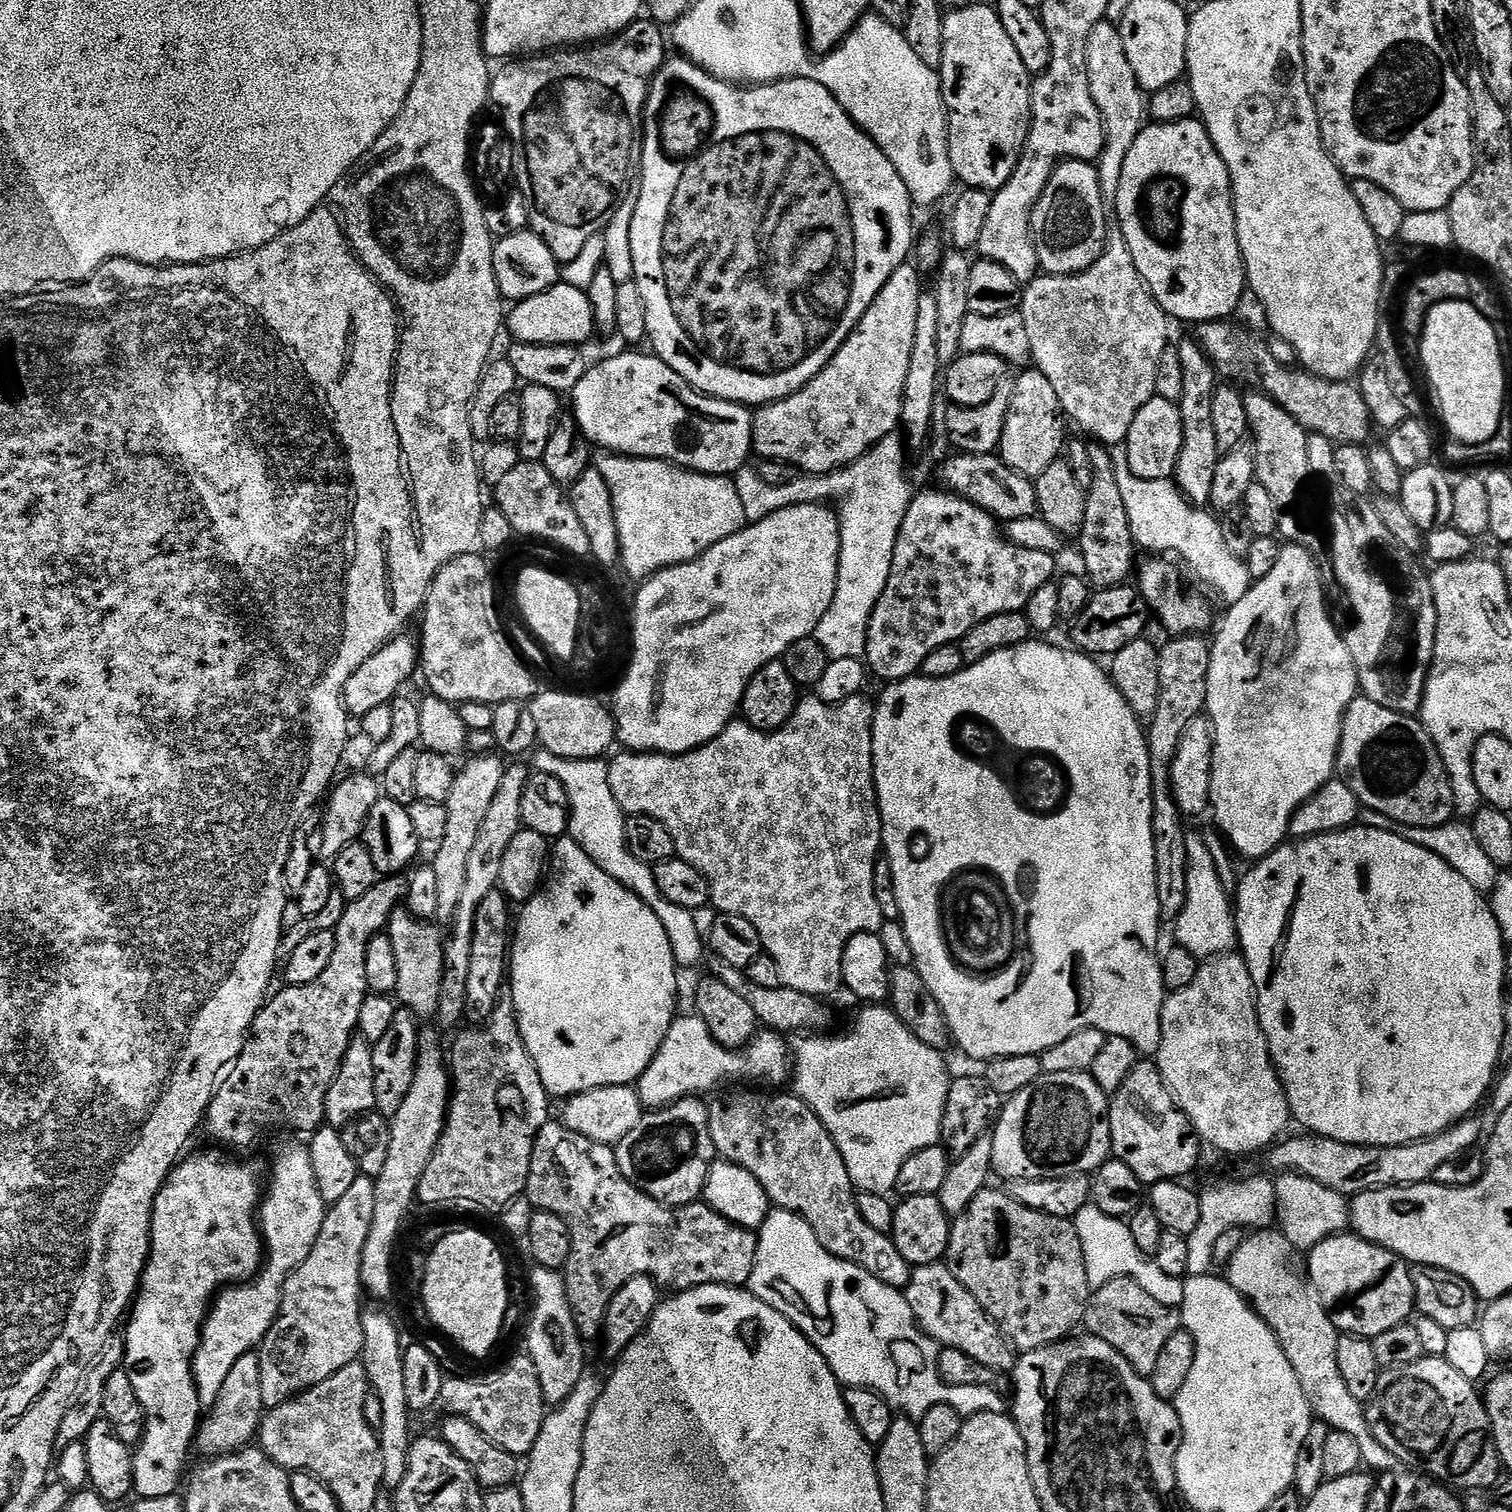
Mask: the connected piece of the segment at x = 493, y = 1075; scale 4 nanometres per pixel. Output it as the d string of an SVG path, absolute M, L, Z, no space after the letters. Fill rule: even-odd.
M505 994L501 996L500 1000L496 1004L496 1009L493 1010L491 1015L488 1016L487 1021L481 1023L479 1026L472 1026L476 1028L464 1028L461 1027L459 1031L455 1033L456 1041L453 1042L452 1048L450 1044L450 1076L454 1081L454 1091L450 1096L450 1103L448 1105L448 1120L444 1123L444 1133L442 1134L442 1138L438 1142L438 1146L434 1150L434 1154L430 1158L430 1162L426 1166L426 1174L422 1174L422 1178L420 1179L420 1185L418 1186L418 1190L416 1191L416 1195L418 1197L419 1203L424 1204L481 1204L484 1208L497 1208L497 1210L503 1210L508 1207L508 1204L512 1200L517 1200L518 1197L525 1195L527 1186L528 1186L528 1175L530 1174L530 1162L532 1161L532 1155L534 1154L534 1142L536 1141L536 1135L540 1133L542 1130L542 1126L544 1124L549 1123L550 1116L548 1116L548 1103L550 1103L550 1097L548 1091L546 1090L546 1086L542 1082L542 1078L538 1074L538 1066L534 1066L534 1058L530 1058L530 1054L526 1050L526 1042L522 1038L522 1030L518 1026L518 1018L516 1017L516 1007L514 1006L514 1002L512 1001L511 995Z

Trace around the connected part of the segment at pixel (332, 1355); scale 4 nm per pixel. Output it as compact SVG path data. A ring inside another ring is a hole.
M359 1175L350 1190L325 1211L314 1250L310 1250L306 1262L286 1282L280 1316L258 1349L265 1409L282 1406L318 1386L318 1382L326 1382L342 1366L360 1360L364 1345L360 1271L362 1250L374 1222L375 1193L375 1179Z

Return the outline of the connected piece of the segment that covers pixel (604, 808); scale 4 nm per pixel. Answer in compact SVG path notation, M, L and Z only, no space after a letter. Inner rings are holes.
M543 750L537 751L536 767L537 773L553 775L554 778L562 782L566 794L569 795L569 808L571 816L568 822L567 835L571 836L586 854L593 858L600 856L628 856L628 846L626 844L626 826L624 825L626 813L620 809L618 802L614 798L614 790L610 788L610 774L608 773L608 764L603 759L599 760L571 760L570 758L558 758L558 754L550 754Z

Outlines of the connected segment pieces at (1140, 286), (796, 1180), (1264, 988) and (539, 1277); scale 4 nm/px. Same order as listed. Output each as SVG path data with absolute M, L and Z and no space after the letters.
M1118 226L1109 227L1104 249L1094 266L1085 272L1079 272L1076 276L1027 281L1018 311L1022 322L1026 322L1032 364L1035 371L1050 378L1050 386L1054 386L1058 393L1061 413L1071 423L1073 420L1086 435L1092 436L1088 438L1095 443L1101 446L1123 445L1130 434L1134 414L1156 395L1158 362L1162 362L1162 354L1170 347L1170 317L1153 298L1152 291L1144 285L1122 230Z
M764 1090L768 1092L736 1092L725 1100L711 1101L708 1104L708 1121L710 1122L710 1138L714 1142L717 1153L732 1164L741 1164L766 1190L769 1201L775 1207L784 1208L802 1217L812 1227L818 1242L830 1254L842 1258L851 1264L859 1264L874 1278L886 1282L891 1288L907 1289L912 1277L913 1265L898 1254L898 1246L894 1246L891 1235L874 1230L874 1226L866 1223L866 1218L858 1210L856 1201L858 1192L846 1170L844 1156L827 1126L816 1116L815 1110L799 1096L791 1091Z
M1353 826L1353 827L1350 827L1350 828L1343 828L1343 830L1342 830L1342 831L1340 831L1340 832L1325 832L1325 833L1324 833L1324 835L1322 835L1322 836L1305 836L1305 837L1303 837L1303 838L1300 838L1300 839L1297 839L1297 840L1296 840L1296 841L1295 841L1295 842L1292 842L1292 843L1296 843L1296 844L1291 844L1291 842L1285 842L1285 843L1283 843L1283 844L1281 844L1281 845L1280 845L1280 847L1279 847L1279 848L1276 848L1276 849L1275 849L1275 850L1273 850L1273 852L1271 852L1271 853L1270 853L1270 855L1269 855L1269 856L1266 856L1266 857L1264 857L1264 859L1263 859L1263 860L1261 860L1261 861L1259 861L1259 862L1256 862L1256 863L1253 863L1253 864L1252 864L1252 865L1251 865L1251 867L1249 867L1249 868L1252 868L1252 869L1250 869L1250 870L1249 870L1249 872L1248 872L1248 873L1246 873L1246 874L1245 874L1245 876L1244 876L1244 873L1243 873L1243 876L1242 876L1242 879L1241 879L1241 880L1240 880L1240 881L1239 881L1239 884L1238 884L1238 887L1237 887L1237 888L1236 888L1236 889L1235 889L1235 891L1236 891L1236 890L1237 890L1237 892L1236 892L1236 896L1235 896L1235 892L1234 892L1234 915L1235 915L1235 917L1236 917L1236 934L1237 934L1237 937L1238 937L1238 948L1239 948L1239 951L1240 951L1240 952L1241 952L1241 953L1242 953L1242 955L1243 955L1243 957L1244 957L1244 961L1246 961L1246 962L1247 962L1247 964L1248 964L1248 969L1249 969L1249 970L1250 970L1250 978L1251 978L1251 979L1252 979L1252 985L1254 985L1254 987L1255 987L1255 988L1256 988L1256 1013L1257 1013L1257 1014L1258 1014L1258 1018L1259 1018L1259 1019L1260 1019L1260 1029L1261 1029L1261 1030L1262 1030L1262 1031L1264 1031L1264 1037L1265 1037L1265 1038L1266 1038L1266 1042L1267 1042L1267 1043L1268 1043L1268 1053L1270 1053L1270 1054L1271 1054L1271 1055L1272 1055L1272 1063L1273 1063L1273 1064L1275 1064L1275 1066L1276 1066L1276 1071L1277 1071L1277 1073L1278 1073L1278 1075L1279 1075L1279 1078L1280 1078L1280 1082L1281 1082L1281 1084L1283 1084L1283 1086L1284 1086L1284 1093L1285 1093L1285 1094L1286 1094L1286 1098L1287 1098L1287 1099L1288 1099L1288 1106L1289 1106L1289 1109L1290 1109L1290 1112L1291 1112L1291 1115L1292 1115L1292 1116L1293 1116L1293 1117L1294 1117L1294 1120L1295 1120L1295 1123L1296 1123L1296 1120L1297 1120L1297 1122L1298 1122L1298 1123L1300 1123L1300 1124L1301 1124L1301 1126L1302 1126L1302 1127L1304 1127L1304 1128L1301 1128L1301 1129L1304 1129L1304 1130L1307 1130L1307 1131L1308 1131L1308 1132L1309 1132L1309 1133L1312 1133L1312 1134L1315 1134L1315 1135L1318 1135L1318 1136L1325 1136L1325 1137L1326 1137L1326 1138L1330 1138L1330 1139L1331 1139L1331 1140L1337 1140L1337 1141L1338 1141L1338 1142L1342 1142L1342 1143L1343 1143L1343 1144L1357 1144L1357 1145L1358 1145L1358 1146L1374 1146L1374 1147L1375 1147L1375 1148L1385 1148L1385 1147L1386 1147L1386 1146L1402 1146L1402 1145L1403 1145L1403 1144L1409 1144L1409 1143L1410 1143L1410 1142L1418 1142L1418 1141L1419 1141L1419 1140L1421 1140L1421 1139L1422 1139L1422 1138L1430 1138L1430 1137L1431 1137L1431 1136L1433 1136L1433 1135L1434 1135L1434 1134L1438 1134L1438 1133L1439 1133L1439 1132L1441 1132L1441 1131L1442 1131L1442 1130L1446 1130L1446 1129L1447 1129L1447 1128L1449 1128L1449 1127L1450 1127L1450 1125L1452 1125L1452 1124L1456 1124L1456 1123L1458 1123L1458 1121L1460 1121L1460 1120L1463 1120L1463 1119L1464 1119L1464 1117L1465 1117L1465 1116L1471 1116L1471 1115L1473 1115L1473 1113L1475 1113L1475 1112L1476 1112L1476 1111L1477 1111L1477 1109L1476 1109L1476 1107L1478 1107L1478 1106L1479 1106L1479 1104L1480 1104L1480 1103L1482 1103L1482 1102L1483 1102L1483 1100L1484 1100L1484 1103L1485 1103L1485 1100L1486 1100L1486 1097L1487 1097L1487 1096L1488 1096L1488 1095L1489 1095L1489 1092L1490 1092L1490 1089L1491 1089L1491 1088L1492 1088L1492 1087L1493 1087L1493 1084L1494 1084L1494 1081L1495 1081L1495 1080L1496 1080L1496 1079L1497 1079L1497 1076L1498 1076L1498 1065L1499 1065L1499 1064L1500 1064L1500 1063L1501 1063L1501 1060L1502 1060L1502 1049L1503 1049L1503 1047L1504 1047L1504 998L1505 998L1505 995L1506 995L1506 989L1504 989L1504 949L1506 949L1506 943L1505 943L1505 940L1504 940L1504 938L1503 938L1503 934L1502 934L1502 930L1500 930L1500 929L1499 929L1499 926L1498 926L1498 921L1497 921L1497 919L1496 919L1496 918L1494 918L1494 914L1493 914L1493 913L1492 913L1492 912L1491 912L1491 906L1490 906L1490 904L1489 904L1489 901L1488 901L1488 900L1487 900L1487 899L1485 899L1485 897L1484 897L1484 896L1483 896L1483 895L1481 895L1481 893L1479 893L1479 892L1476 892L1476 891L1475 891L1475 890L1474 890L1474 886L1470 886L1470 882L1466 882L1466 878L1462 878L1462 874L1458 874L1458 870L1454 870L1454 866L1450 866L1450 865L1449 865L1449 864L1447 864L1447 862L1445 862L1445 861L1444 861L1444 860L1443 860L1443 859L1442 859L1442 858L1438 858L1438 854L1430 854L1430 850L1422 850L1422 846L1414 846L1414 842L1405 842L1405 840L1404 840L1404 839L1402 839L1402 838L1398 838L1398 834L1386 834L1386 830L1374 830L1374 829L1373 829L1373 828L1366 828L1366 827L1363 827L1363 826Z
M536 1266L533 1269L532 1296L536 1299L536 1305L533 1306L532 1317L528 1320L526 1354L538 1370L538 1382L542 1386L545 1405L555 1406L570 1398L574 1386L578 1386L578 1378L584 1376L586 1344L580 1331L576 1329L563 1275L550 1268Z

